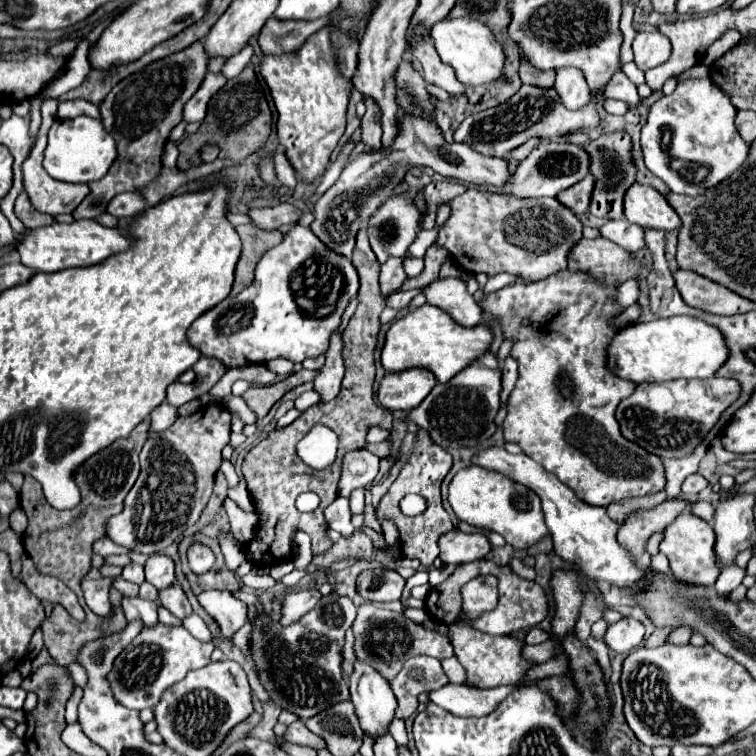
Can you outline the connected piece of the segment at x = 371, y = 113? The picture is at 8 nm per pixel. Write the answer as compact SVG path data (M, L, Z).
M364 97L366 103L366 113L362 117L362 143L366 145L366 149L370 151L378 151L380 149L380 137L382 137L382 125L380 125L380 107L370 99Z

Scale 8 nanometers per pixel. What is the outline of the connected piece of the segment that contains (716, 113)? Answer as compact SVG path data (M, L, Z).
M710 77L706 79L690 79L684 83L678 83L672 95L662 97L650 107L648 123L642 127L640 145L644 151L644 163L646 167L660 177L672 193L698 197L700 193L706 193L708 189L716 187L720 181L726 181L748 157L750 143L746 143L740 133L734 127L734 115L736 109L730 103L730 97L718 89Z

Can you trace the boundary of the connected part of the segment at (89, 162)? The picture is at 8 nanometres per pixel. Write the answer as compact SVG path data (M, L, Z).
M74 117L58 119L48 133L44 169L50 177L66 183L90 183L102 179L116 159L116 141L104 129L100 119Z

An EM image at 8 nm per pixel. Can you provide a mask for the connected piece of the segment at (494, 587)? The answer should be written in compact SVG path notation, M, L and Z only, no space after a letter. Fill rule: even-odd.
M480 575L462 587L462 611L474 619L484 611L494 609L498 603L498 579L492 575Z

